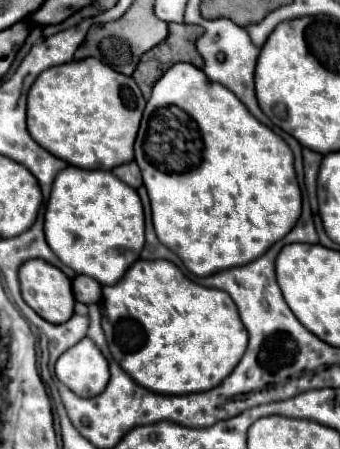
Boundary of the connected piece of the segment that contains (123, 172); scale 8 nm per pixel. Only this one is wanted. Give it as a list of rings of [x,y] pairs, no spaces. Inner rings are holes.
[[[130,161],[130,163],[124,163],[124,165],[118,165],[112,169],[112,173],[122,179],[124,183],[128,183],[130,187],[138,189],[142,185],[142,175],[140,175],[140,169],[136,165],[136,161]]]

